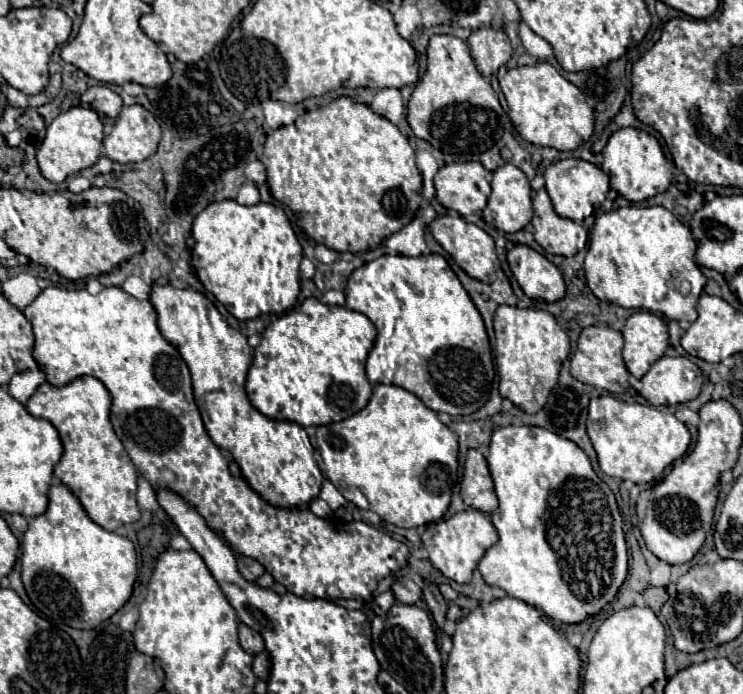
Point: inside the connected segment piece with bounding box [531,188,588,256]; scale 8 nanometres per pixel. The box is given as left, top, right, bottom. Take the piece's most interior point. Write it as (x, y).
(557, 235)

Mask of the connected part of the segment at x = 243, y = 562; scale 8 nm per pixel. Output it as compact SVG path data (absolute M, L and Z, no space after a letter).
M241 556L241 558L239 558L239 572L241 572L247 580L257 580L257 578L265 572L265 568L263 568L257 560L247 558L247 556Z

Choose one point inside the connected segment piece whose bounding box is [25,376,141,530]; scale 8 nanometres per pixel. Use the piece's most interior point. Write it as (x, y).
(95, 466)

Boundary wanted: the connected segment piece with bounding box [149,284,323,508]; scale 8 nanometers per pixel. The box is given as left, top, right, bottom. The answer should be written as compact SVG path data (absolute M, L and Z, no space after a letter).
M151 284L151 294L149 294L151 304L155 306L159 314L159 330L169 344L173 344L185 364L189 366L191 380L193 380L193 394L195 400L201 400L201 410L203 410L203 422L205 428L211 436L211 440L221 448L231 452L235 462L239 464L243 476L247 478L249 486L259 492L267 502L281 506L281 508L291 508L291 506L303 506L309 504L321 490L323 474L317 466L317 460L313 456L313 448L303 442L303 428L297 422L287 422L287 420L271 420L263 416L247 398L245 394L245 376L253 360L253 348L247 344L247 338L231 328L225 318L219 314L217 306L203 294L191 288L175 288L171 284L159 286Z

